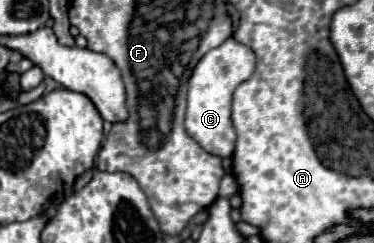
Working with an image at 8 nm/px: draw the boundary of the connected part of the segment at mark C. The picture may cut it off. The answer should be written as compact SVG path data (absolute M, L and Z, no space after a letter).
M229 37L219 47L207 51L201 57L201 63L193 69L187 89L187 113L185 113L185 129L197 139L197 143L211 155L231 157L235 151L235 129L231 123L231 97L237 85L247 81L255 71L255 53Z

